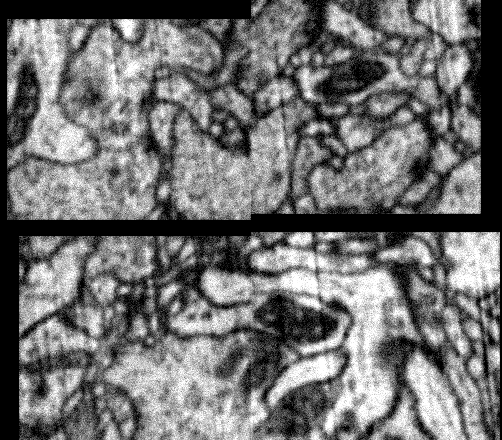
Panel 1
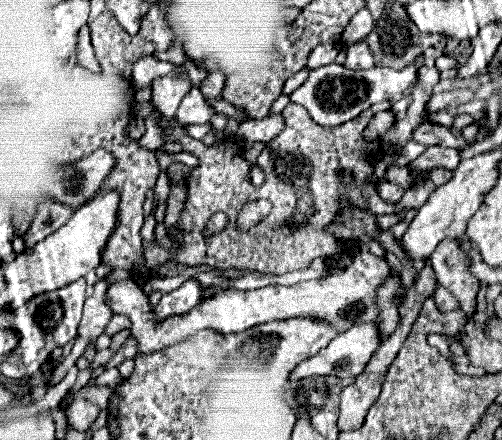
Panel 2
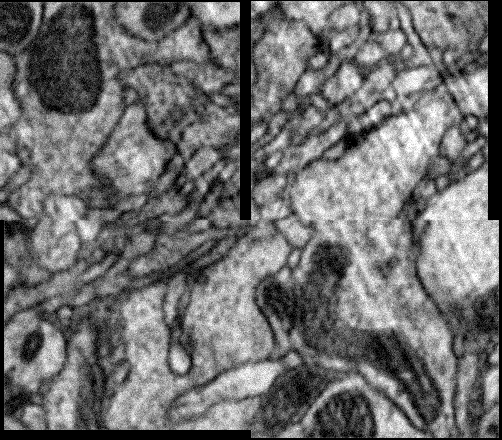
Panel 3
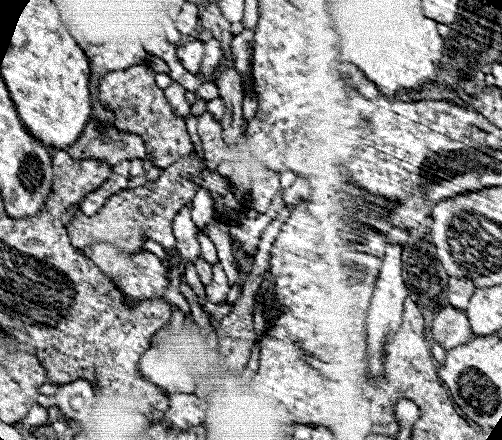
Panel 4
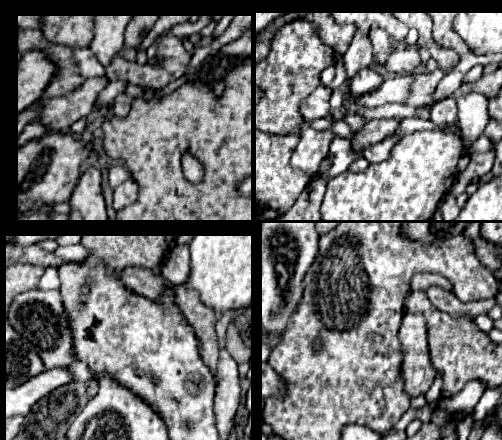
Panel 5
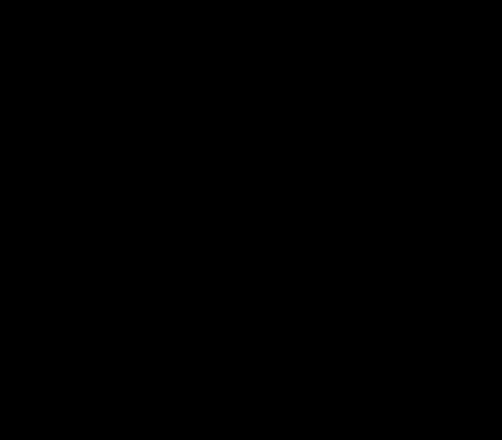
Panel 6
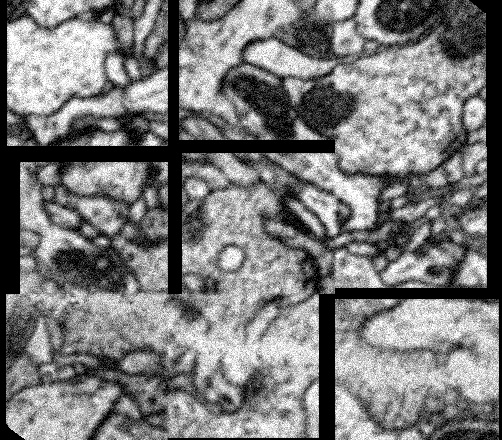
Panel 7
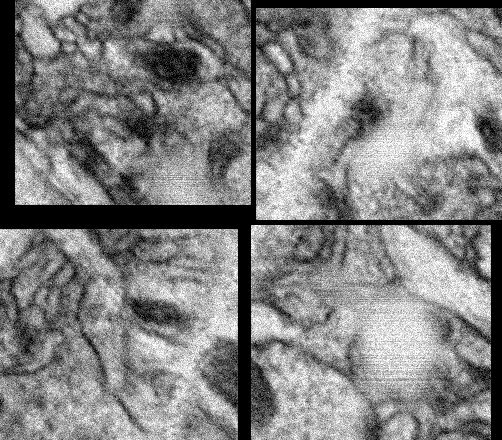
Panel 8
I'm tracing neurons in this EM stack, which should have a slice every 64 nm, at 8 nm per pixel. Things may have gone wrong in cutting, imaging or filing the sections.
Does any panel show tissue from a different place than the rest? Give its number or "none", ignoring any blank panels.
none

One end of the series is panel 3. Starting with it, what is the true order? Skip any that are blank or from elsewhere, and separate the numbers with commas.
3, 4, 5, 1, 7, 8, 2

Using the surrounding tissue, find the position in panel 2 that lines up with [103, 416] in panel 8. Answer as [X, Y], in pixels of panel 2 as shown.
[389, 417]

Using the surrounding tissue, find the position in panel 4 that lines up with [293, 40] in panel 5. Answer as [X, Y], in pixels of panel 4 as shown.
[112, 92]

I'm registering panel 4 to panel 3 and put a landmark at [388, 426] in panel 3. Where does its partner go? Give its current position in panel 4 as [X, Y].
[501, 207]

